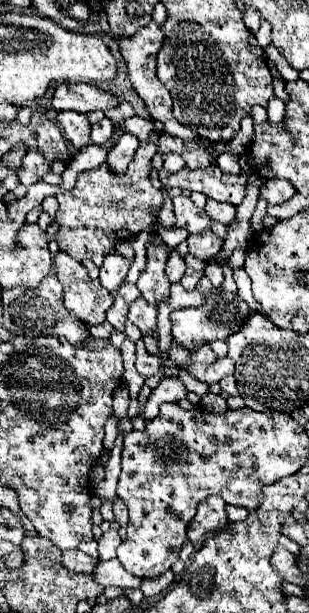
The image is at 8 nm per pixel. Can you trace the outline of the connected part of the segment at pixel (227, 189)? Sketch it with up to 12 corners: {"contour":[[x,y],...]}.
{"contour":[[218,166],[160,170],[164,186],[240,204],[248,176]]}

